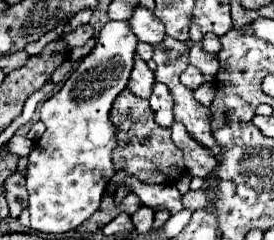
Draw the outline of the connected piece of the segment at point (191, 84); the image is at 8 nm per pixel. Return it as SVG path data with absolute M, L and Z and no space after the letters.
M190 65L190 67L180 75L180 83L186 85L188 89L198 89L198 87L204 83L204 77L202 77L202 73L200 73L196 67Z

